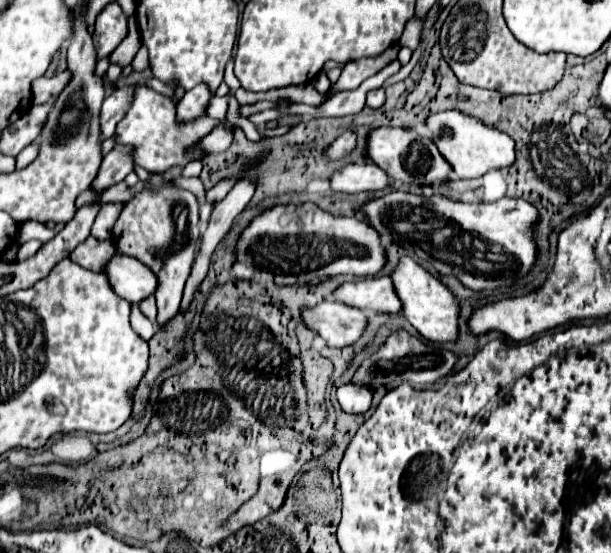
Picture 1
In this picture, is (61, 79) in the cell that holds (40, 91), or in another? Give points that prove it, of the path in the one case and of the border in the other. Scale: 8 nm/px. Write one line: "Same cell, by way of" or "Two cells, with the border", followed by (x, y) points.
Same cell, by way of (50, 83)

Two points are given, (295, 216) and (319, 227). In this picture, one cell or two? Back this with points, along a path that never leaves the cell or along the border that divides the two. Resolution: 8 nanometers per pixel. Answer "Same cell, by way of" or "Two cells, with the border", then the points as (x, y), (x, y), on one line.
Same cell, by way of (308, 224)

